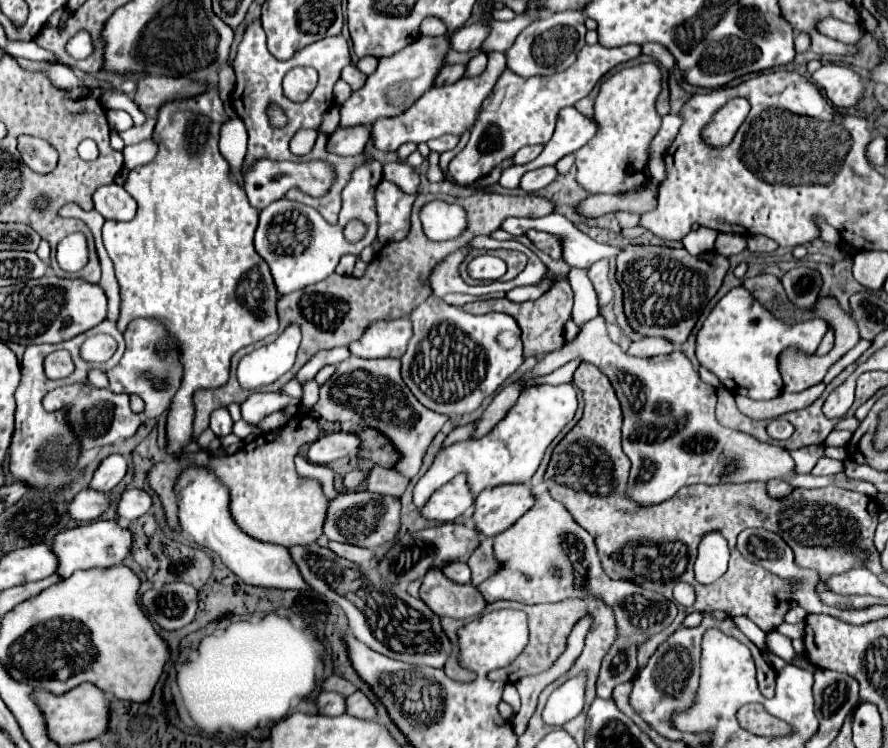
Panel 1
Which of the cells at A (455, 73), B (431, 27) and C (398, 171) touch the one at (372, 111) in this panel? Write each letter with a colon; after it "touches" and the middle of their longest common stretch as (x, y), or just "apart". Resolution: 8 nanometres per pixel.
A: touches (435, 75)
B: touches (433, 36)
C: apart

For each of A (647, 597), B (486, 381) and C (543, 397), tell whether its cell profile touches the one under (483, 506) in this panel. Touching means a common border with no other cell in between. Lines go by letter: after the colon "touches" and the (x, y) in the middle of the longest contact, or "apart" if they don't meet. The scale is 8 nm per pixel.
A: touches (520, 517)
B: apart
C: touches (502, 485)

